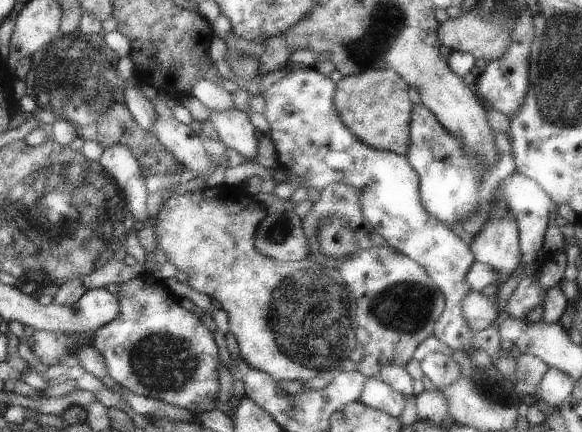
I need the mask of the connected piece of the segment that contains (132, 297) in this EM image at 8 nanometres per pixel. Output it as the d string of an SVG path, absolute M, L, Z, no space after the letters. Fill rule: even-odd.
M145 273L137 276L135 279L120 284L120 293L118 293L116 297L120 300L121 309L118 318L114 319L113 322L108 323L106 326L103 326L101 330L98 330L97 333L93 335L92 339L92 346L97 351L100 351L100 354L105 359L108 376L118 385L128 389L128 391L132 391L135 395L153 398L163 403L182 407L182 409L186 409L187 411L196 411L198 414L217 410L214 395L218 393L218 367L220 367L220 357L218 357L218 347L216 347L216 343L214 343L214 337L212 337L212 333L208 331L208 327L200 321L200 317L182 307L180 299L171 292L170 287L167 286L167 283L162 278L157 279Z

